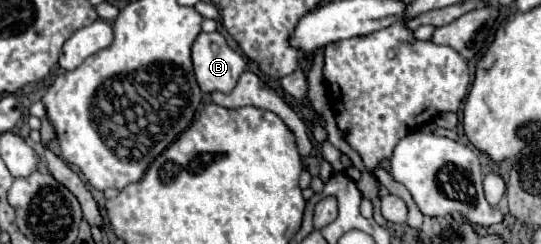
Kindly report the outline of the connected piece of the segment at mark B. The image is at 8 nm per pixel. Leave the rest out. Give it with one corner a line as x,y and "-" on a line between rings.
201,32
193,44
193,66
195,66
195,76
197,76
197,82
201,86
203,92
231,92
239,80
239,76
243,74
245,70
245,58
227,46
225,38
219,34
219,32
213,32
213,34
207,34
207,32

